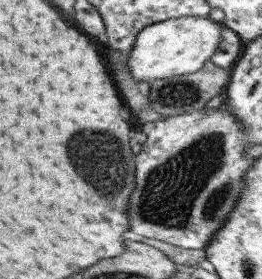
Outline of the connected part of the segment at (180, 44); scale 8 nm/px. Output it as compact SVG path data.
M208 16L170 18L146 26L136 35L134 46L127 53L127 69L136 82L162 80L198 72L219 48L223 24Z

